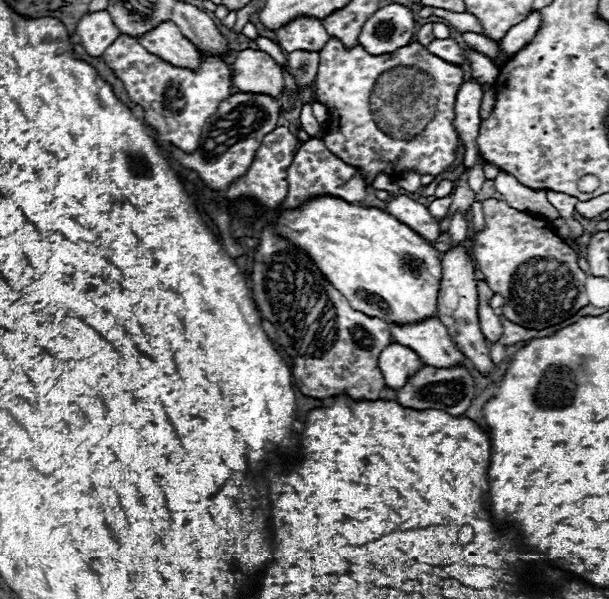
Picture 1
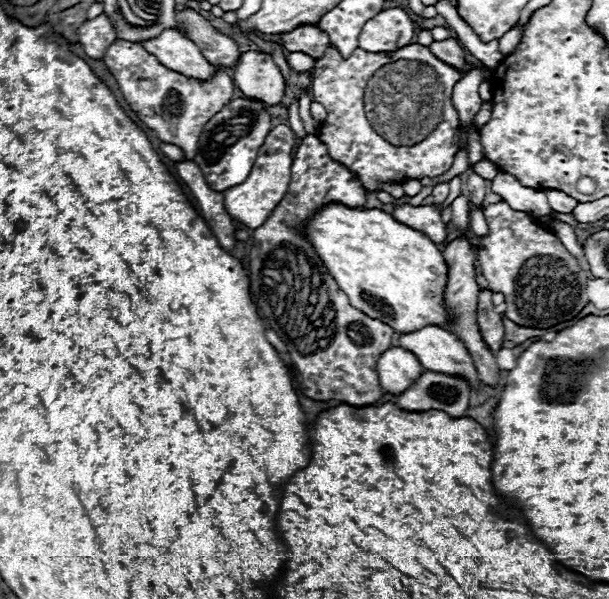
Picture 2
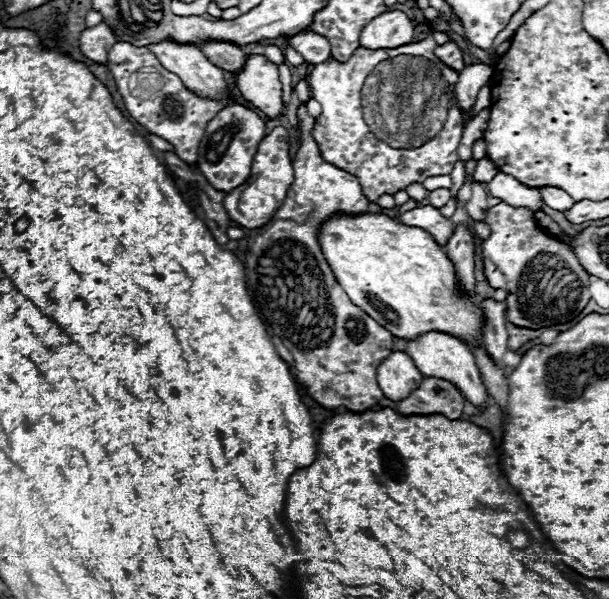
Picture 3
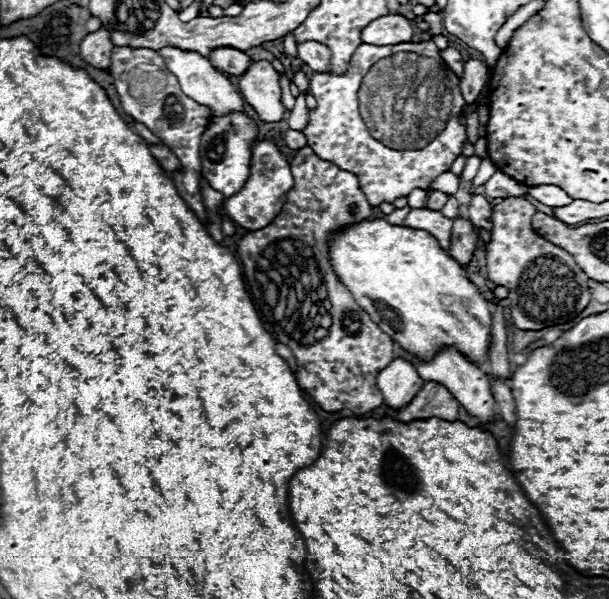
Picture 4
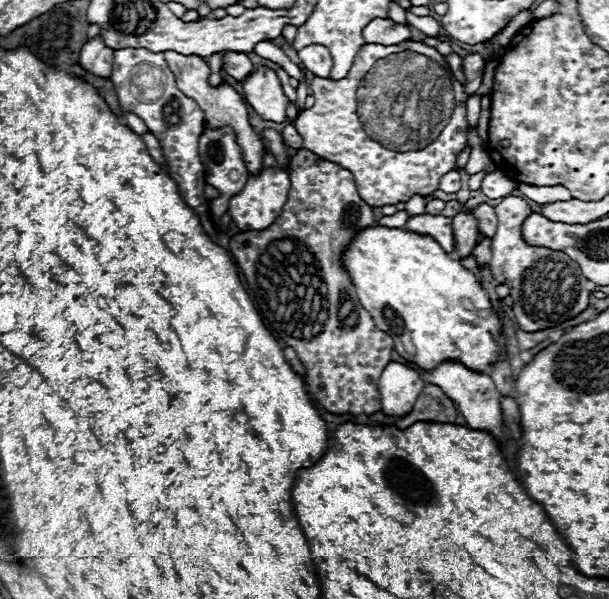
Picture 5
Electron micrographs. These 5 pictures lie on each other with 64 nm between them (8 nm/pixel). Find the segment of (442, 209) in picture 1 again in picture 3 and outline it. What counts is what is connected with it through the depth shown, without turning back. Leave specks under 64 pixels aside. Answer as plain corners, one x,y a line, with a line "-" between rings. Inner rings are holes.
457,161
450,174
453,186
450,189
451,197
455,197
460,190
465,179
465,166
461,161

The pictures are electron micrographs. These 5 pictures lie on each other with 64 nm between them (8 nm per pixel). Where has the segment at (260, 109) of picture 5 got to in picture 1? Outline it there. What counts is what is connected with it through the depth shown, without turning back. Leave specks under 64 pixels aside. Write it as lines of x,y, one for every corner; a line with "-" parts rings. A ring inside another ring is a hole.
242,50
232,64
234,86
242,92
266,92
278,96
284,90
282,68
262,50

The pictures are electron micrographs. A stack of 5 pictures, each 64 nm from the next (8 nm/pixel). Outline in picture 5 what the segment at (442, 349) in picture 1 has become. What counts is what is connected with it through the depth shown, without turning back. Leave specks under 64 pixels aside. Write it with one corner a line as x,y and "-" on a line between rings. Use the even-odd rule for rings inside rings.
446,360
438,364
434,370
420,370
420,376
424,382
438,384
458,404
458,410
462,412
462,416
466,418
472,430
486,430
500,440
506,438
504,424
502,424
502,412
500,412
500,392
496,390
490,376
470,370
462,362
456,362
456,360

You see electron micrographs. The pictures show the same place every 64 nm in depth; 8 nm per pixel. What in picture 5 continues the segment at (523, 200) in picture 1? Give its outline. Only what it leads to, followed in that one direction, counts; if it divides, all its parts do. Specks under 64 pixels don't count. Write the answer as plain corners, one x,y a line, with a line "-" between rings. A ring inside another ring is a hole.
490,172
486,174
486,178
482,180
482,192
488,196
488,198
504,198
504,196
510,196
519,183
514,182
512,178
508,178
506,174
502,172

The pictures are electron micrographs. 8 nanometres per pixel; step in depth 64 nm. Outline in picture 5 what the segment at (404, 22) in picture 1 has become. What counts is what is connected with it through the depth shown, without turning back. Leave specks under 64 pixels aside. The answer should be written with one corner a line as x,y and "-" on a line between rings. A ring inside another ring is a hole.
378,18
372,20
364,30
362,36
366,44
382,44
392,46
410,40
410,26
408,24
396,24
392,18

